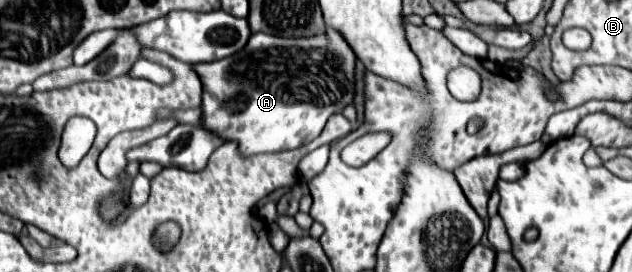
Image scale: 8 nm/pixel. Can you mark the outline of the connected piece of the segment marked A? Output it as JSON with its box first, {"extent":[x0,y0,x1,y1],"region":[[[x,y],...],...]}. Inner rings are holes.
{"extent":[193,29,355,157],"region":[[[335,29],[309,39],[285,39],[267,33],[255,33],[235,55],[193,65],[193,71],[199,75],[203,85],[201,127],[219,135],[223,141],[235,141],[243,157],[297,149],[319,137],[333,113],[343,111],[353,103],[355,59],[355,53]]]}

